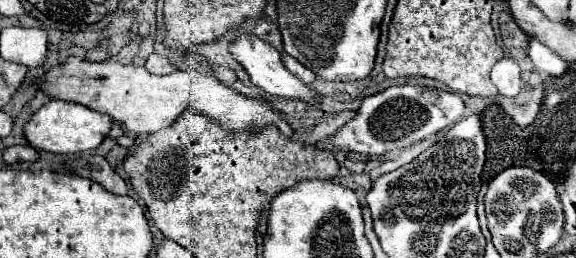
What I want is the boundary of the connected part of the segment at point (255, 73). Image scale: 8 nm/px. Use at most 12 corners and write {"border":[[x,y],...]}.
{"border":[[253,34],[235,36],[229,54],[269,94],[317,104],[279,52]]}

